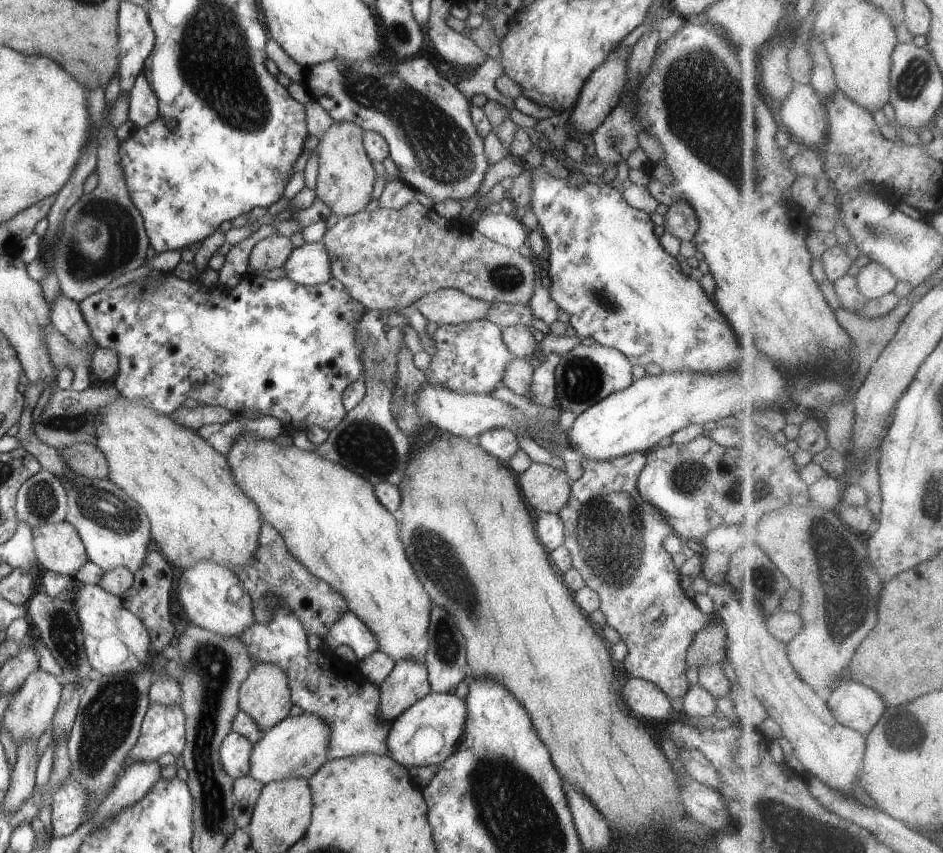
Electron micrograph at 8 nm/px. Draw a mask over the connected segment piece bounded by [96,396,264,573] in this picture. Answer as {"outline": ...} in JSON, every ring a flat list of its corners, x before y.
{"outline":[[122,396,118,403,113,402,103,409,103,414,97,418,98,421,101,423,97,428,96,446,107,458,109,466,107,478,110,480,110,483,116,484,118,488,121,488,133,501,136,501,144,509,151,526,153,543,156,544,156,548,158,548,162,556,171,565,187,569,198,561,210,561,236,573,250,566,255,561,256,551,259,549,260,529,264,520,258,505,238,486,225,455,214,450,214,447,210,446,202,437,199,437,195,431,176,424,169,416,161,415,157,410,146,406,143,402,131,401]]}

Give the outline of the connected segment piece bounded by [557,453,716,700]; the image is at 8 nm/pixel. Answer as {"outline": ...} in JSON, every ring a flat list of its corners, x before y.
{"outline":[[630,453,620,458,612,459,611,461,590,461,589,459,581,458,581,466,583,468,582,477,571,483,568,504,559,510,557,515,561,518,564,525,566,540,564,539,563,546,571,552,573,567,582,575,586,587,591,588,598,594,601,600,599,609,603,612,608,626,617,630,617,633,621,636,621,640,627,646,627,655,623,660,626,672,630,674,630,677,642,677,647,681,653,682,671,700,672,698,678,698,678,696,683,697,688,692,691,684,688,682,685,671,687,648,694,640,694,637,699,634,700,630,716,618,712,614,702,613,696,606,696,603,691,598,688,598,684,590,680,588,680,584,678,583,680,572,672,563,674,556,664,549,664,544,662,543,667,536,675,534,674,529,668,526,661,512,655,506,651,506,649,502,646,502,636,490,637,476,646,464,645,455,645,453]]}

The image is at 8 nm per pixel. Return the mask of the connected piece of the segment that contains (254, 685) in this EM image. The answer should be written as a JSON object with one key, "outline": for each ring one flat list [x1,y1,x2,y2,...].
{"outline":[[253,663,244,682,240,683,238,702,240,710,247,712,258,723,261,731,266,732,283,721,290,714,290,708,293,706,291,688,285,670,276,663]]}

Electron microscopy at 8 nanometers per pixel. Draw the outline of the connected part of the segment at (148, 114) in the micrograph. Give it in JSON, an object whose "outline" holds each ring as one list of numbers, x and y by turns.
{"outline":[[140,73,135,80,134,86,129,90,128,119,135,128,146,126,159,117,159,102,146,80,144,73]]}

